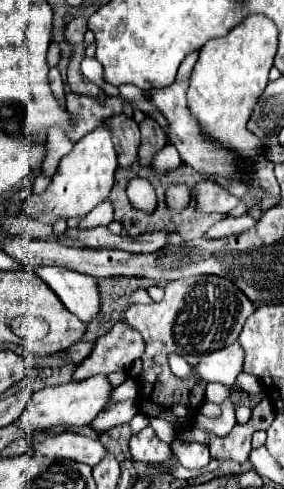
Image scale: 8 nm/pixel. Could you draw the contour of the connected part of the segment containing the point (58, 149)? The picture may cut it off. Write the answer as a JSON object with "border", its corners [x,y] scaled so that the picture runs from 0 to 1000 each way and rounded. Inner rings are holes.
{"border":[[[208,262],[173,266],[165,276],[169,313],[144,339],[144,356],[180,366],[208,329],[257,305],[257,292]]]}

